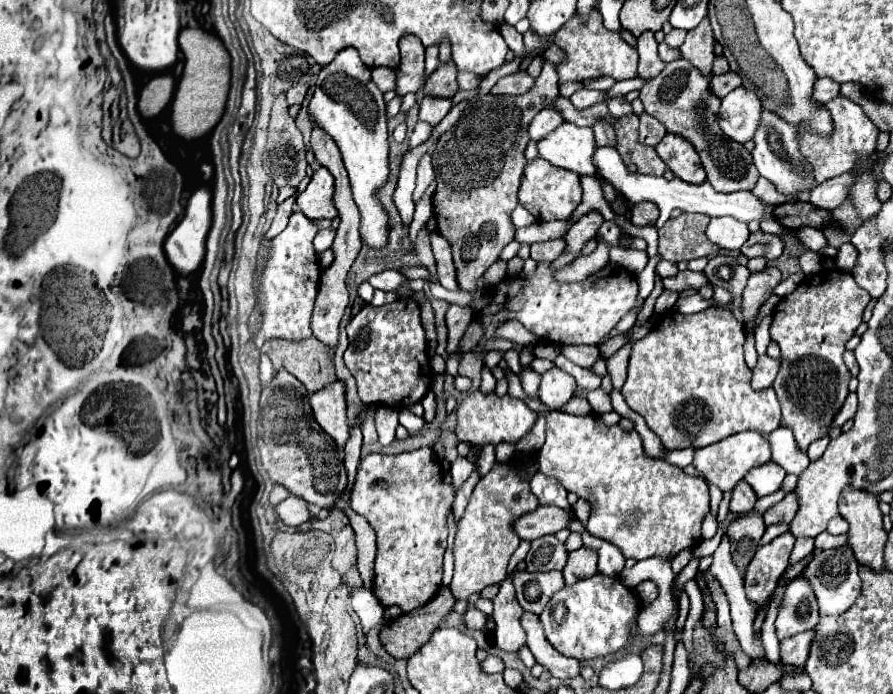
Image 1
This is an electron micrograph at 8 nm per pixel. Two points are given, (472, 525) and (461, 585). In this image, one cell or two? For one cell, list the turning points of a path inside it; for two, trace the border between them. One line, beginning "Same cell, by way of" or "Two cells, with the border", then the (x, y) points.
Same cell, by way of (460, 577)

